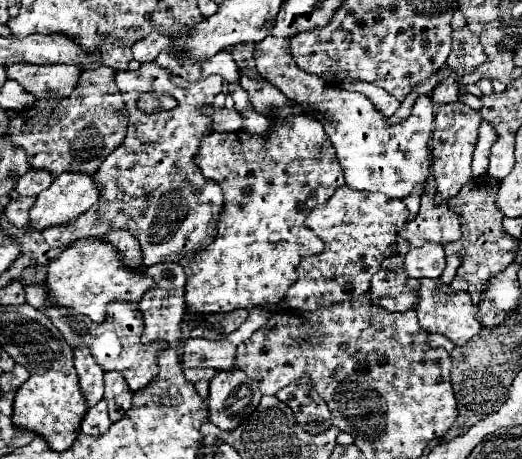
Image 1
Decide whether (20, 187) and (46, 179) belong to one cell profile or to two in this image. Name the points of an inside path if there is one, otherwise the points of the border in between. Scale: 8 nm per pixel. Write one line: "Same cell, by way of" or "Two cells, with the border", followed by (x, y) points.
Same cell, by way of (29, 175)

